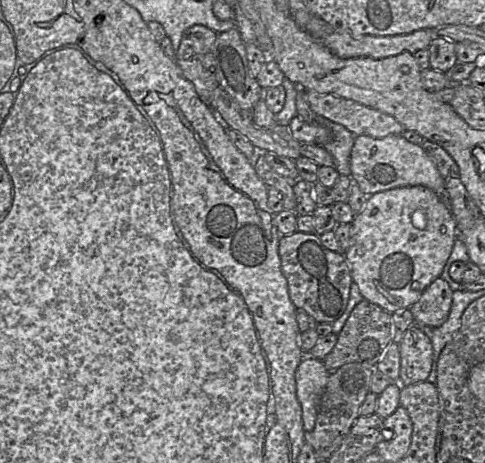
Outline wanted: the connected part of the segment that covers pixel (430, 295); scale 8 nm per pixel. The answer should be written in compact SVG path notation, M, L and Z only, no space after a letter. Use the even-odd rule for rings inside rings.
M441 277L434 280L409 309L415 323L430 327L441 326L448 318L453 290Z

